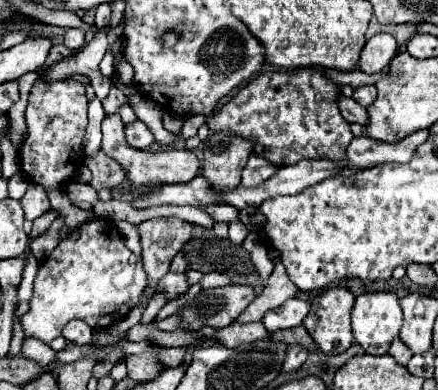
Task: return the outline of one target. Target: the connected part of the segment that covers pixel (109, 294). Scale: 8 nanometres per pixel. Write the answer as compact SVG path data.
M101 219L83 223L81 227L73 229L65 239L61 239L59 245L39 265L33 299L29 301L29 311L21 317L25 339L35 337L43 343L51 343L55 337L61 335L63 327L77 317L85 319L93 329L105 329L111 323L121 321L139 303L145 285L147 285L147 273L143 271L143 263L139 263L139 257L135 257L125 247L123 235L117 231L115 223L101 221Z

